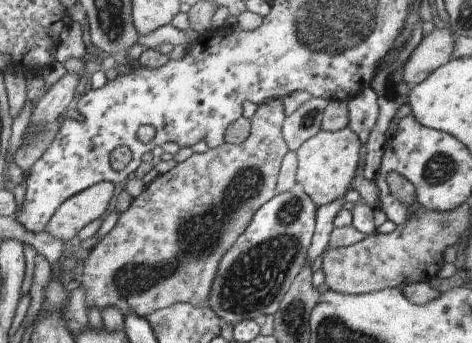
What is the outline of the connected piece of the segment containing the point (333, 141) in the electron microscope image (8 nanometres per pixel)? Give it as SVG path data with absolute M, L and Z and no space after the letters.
M348 129L335 132L318 130L295 151L297 166L295 169L296 187L301 189L314 205L330 203L346 194L346 189L354 177L358 159L359 139Z

